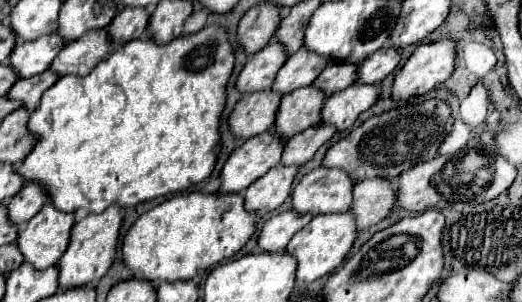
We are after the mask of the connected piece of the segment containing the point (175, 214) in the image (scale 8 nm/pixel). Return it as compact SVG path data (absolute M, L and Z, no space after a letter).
M191 192L173 196L149 212L141 214L135 224L127 230L121 246L123 262L133 272L133 276L147 280L151 284L159 282L179 282L179 280L193 280L199 276L199 272L223 262L225 258L235 256L245 242L255 232L255 214L247 212L243 208L243 196L241 194L203 194L203 192Z

